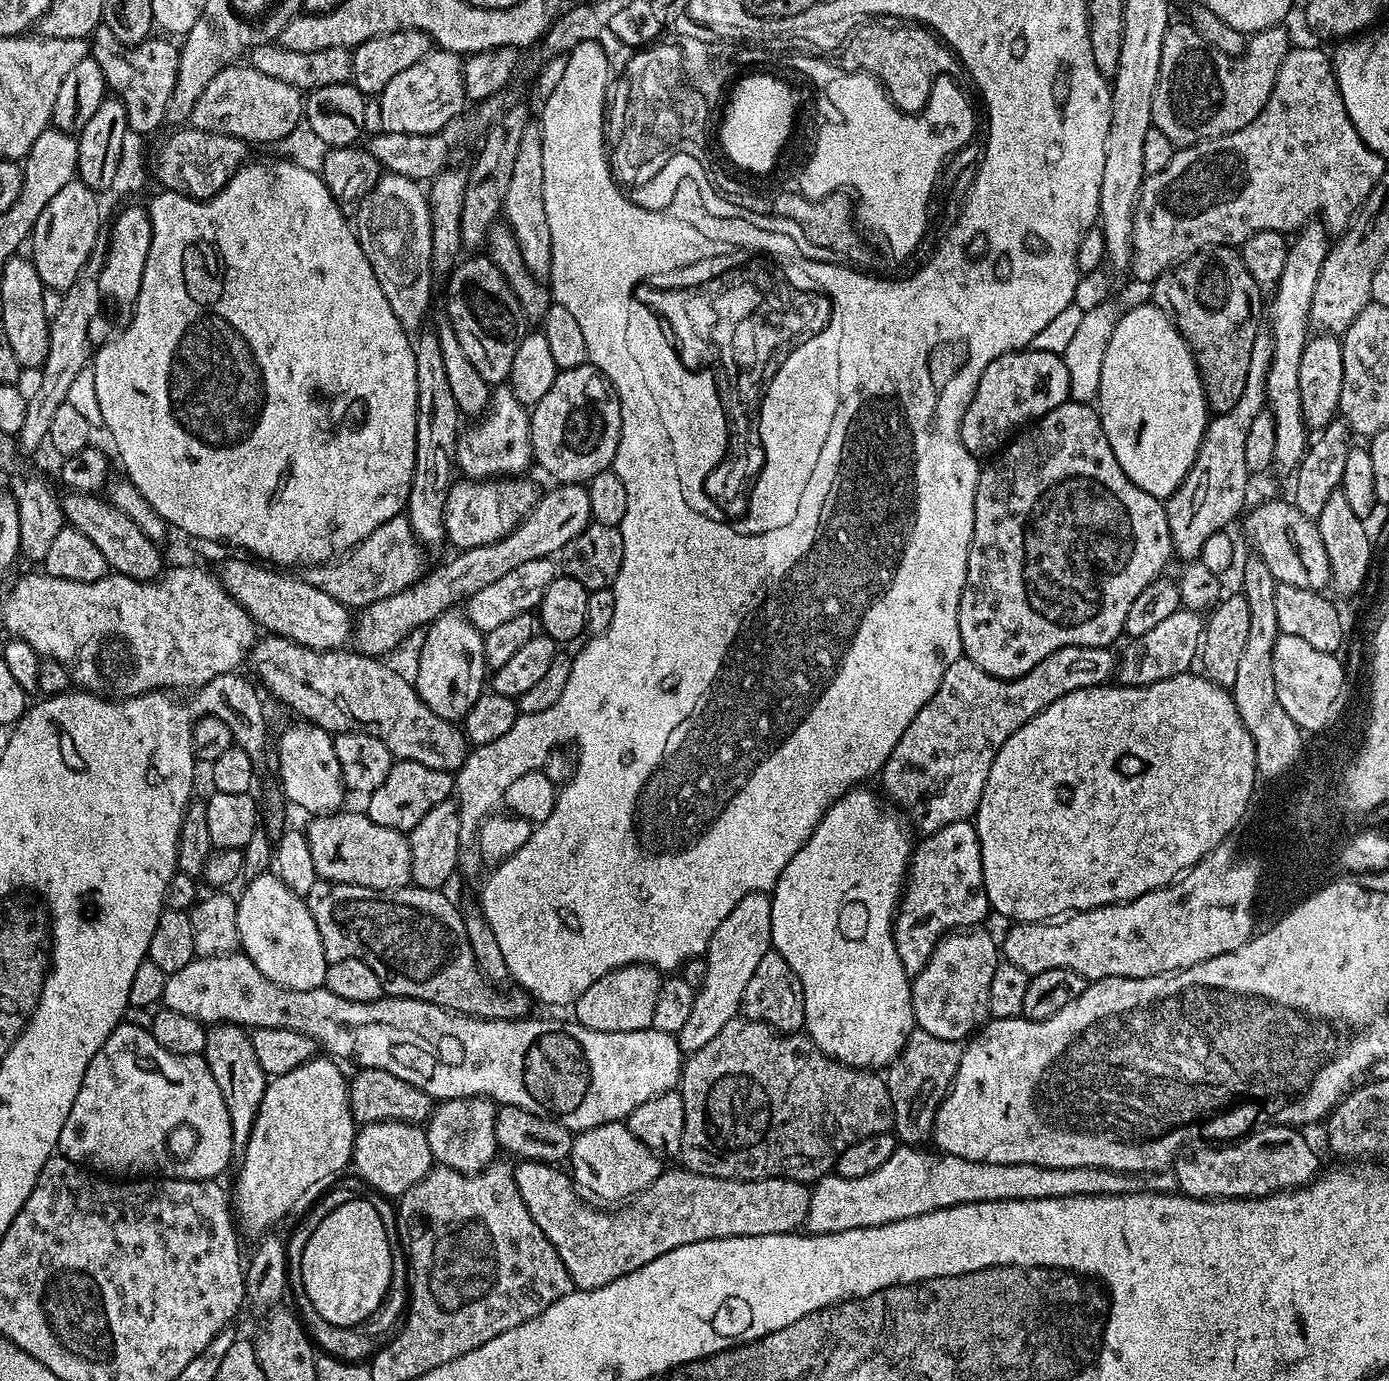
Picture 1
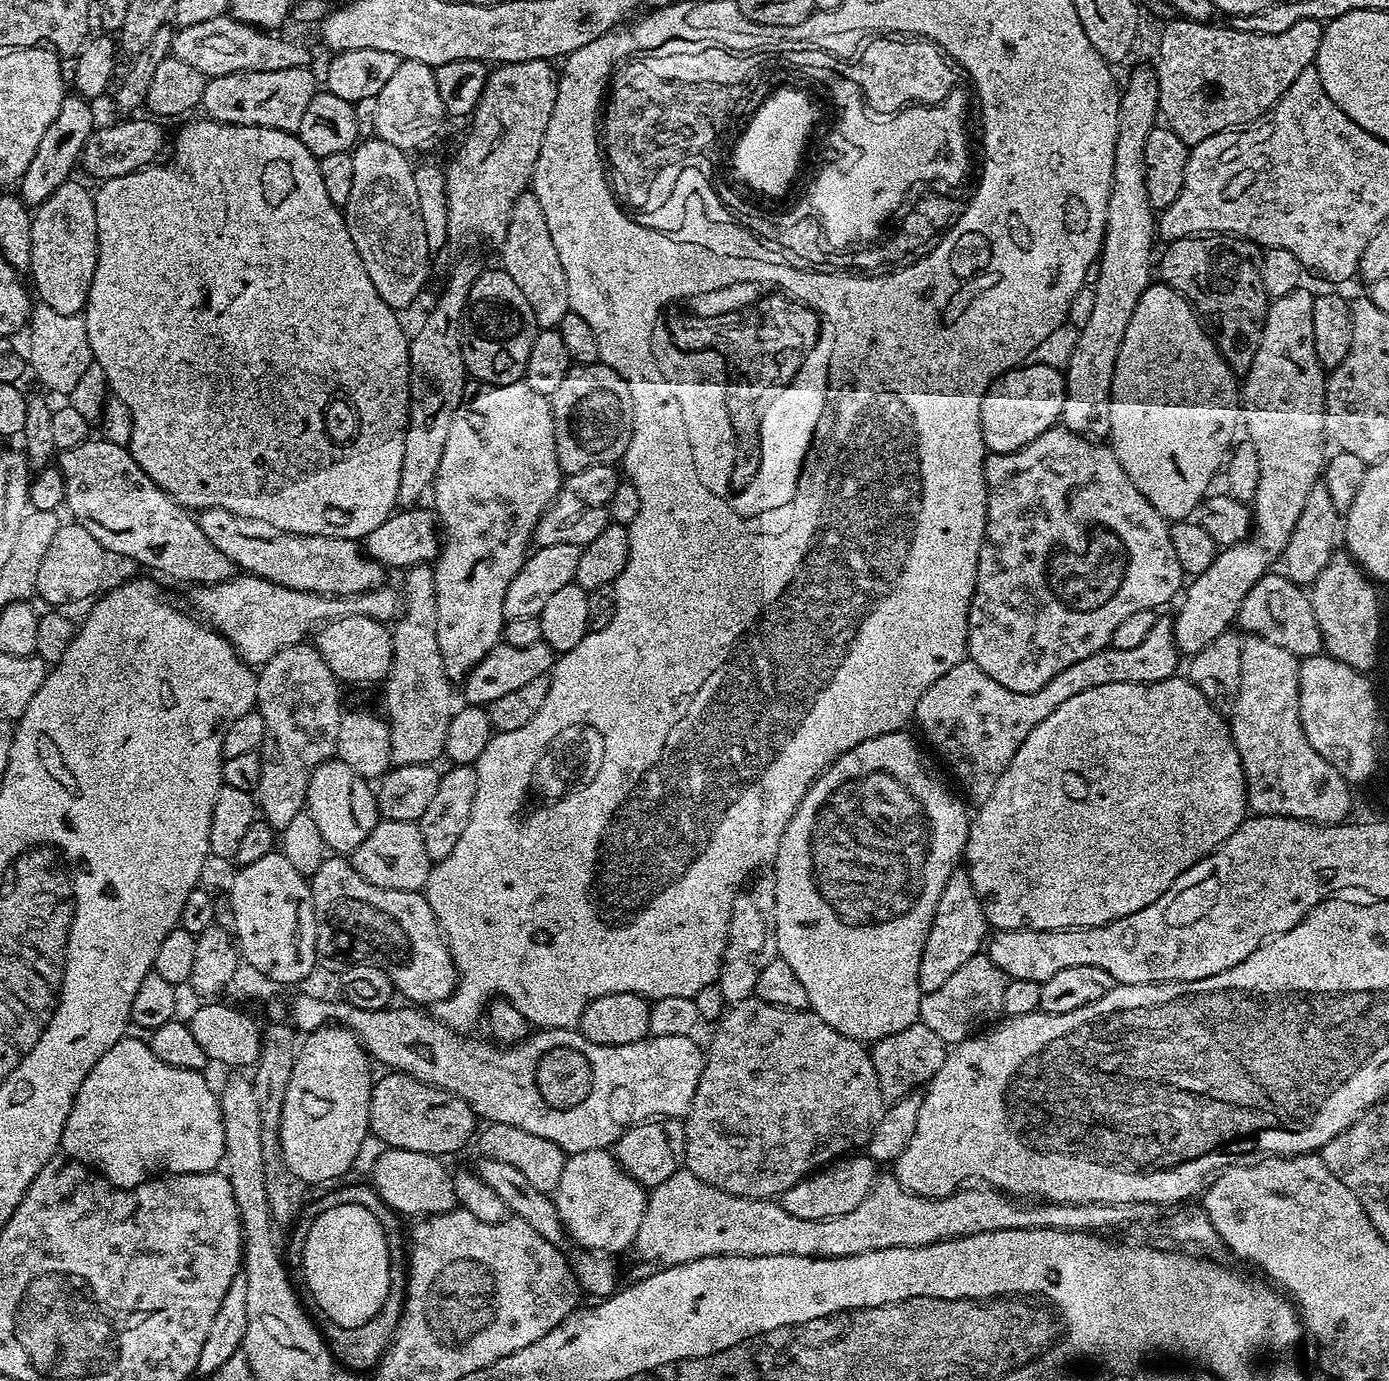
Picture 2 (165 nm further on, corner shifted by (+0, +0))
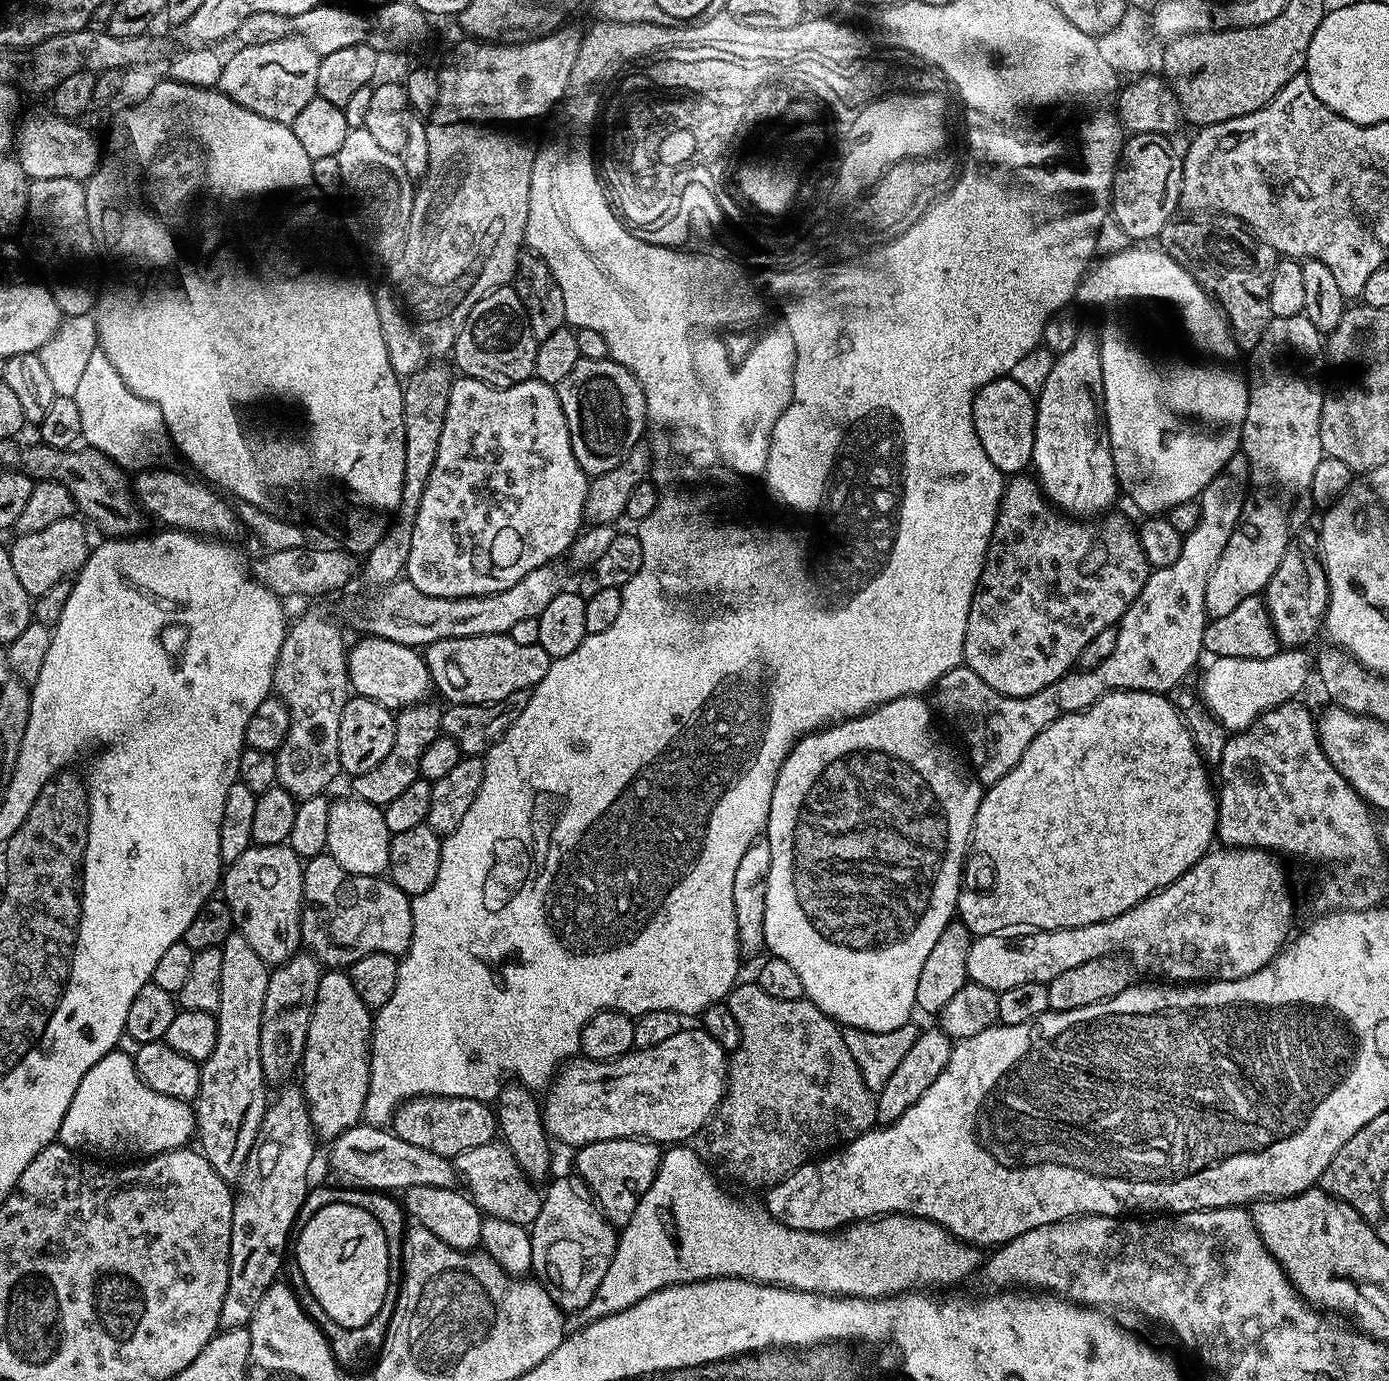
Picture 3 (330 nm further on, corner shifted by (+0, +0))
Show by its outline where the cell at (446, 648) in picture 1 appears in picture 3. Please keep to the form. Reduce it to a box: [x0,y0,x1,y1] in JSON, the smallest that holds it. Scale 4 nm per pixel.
[406,375,590,598]

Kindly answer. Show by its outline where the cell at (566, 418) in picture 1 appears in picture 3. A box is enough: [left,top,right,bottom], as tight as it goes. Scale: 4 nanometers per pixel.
[555,359,648,477]

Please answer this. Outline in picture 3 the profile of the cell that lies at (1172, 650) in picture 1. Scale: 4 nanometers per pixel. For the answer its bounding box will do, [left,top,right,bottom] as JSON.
[1206,314,1326,620]

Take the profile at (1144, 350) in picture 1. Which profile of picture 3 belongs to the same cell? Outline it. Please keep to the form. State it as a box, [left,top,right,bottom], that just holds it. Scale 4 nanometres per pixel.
[1075,246,1248,514]

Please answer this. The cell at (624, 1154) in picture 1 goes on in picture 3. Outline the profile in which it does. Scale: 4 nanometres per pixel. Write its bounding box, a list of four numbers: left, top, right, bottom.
[530,1174,618,1314]

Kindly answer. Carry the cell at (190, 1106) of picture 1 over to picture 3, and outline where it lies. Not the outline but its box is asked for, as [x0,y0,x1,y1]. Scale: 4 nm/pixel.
[59,1050,196,1162]

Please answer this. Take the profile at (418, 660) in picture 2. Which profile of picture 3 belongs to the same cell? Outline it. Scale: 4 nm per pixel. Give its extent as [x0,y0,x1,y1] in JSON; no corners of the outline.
[351,703,442,806]

